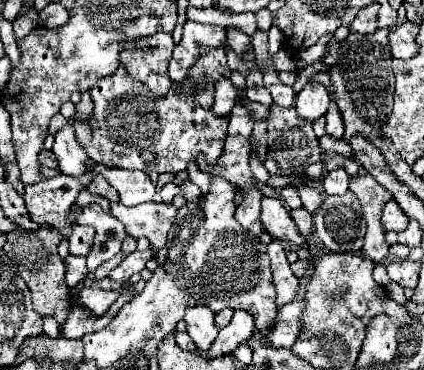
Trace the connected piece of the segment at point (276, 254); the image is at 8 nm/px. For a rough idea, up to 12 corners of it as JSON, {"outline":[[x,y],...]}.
{"outline":[[269,244],[277,306],[299,292],[299,278],[291,272],[281,244]]}

